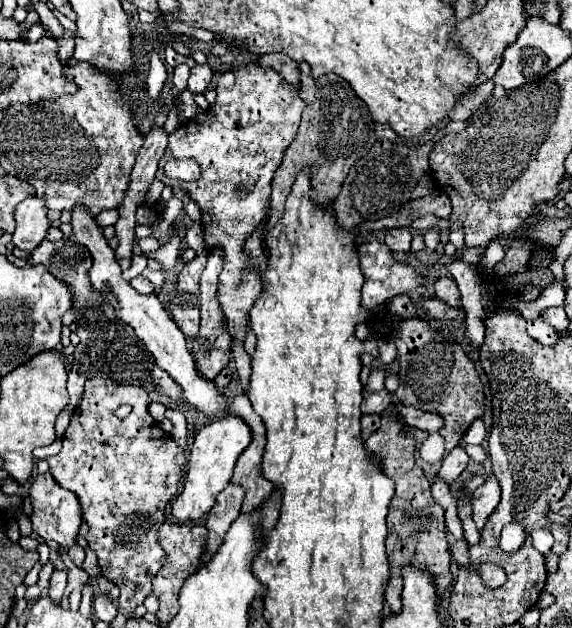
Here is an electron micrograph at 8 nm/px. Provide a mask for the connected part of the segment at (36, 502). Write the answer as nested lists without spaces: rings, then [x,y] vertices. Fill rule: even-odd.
[[[47,471],[47,473],[39,473],[29,489],[29,501],[31,501],[31,507],[33,507],[33,515],[31,515],[31,523],[33,523],[33,531],[41,537],[41,539],[53,539],[57,541],[61,547],[69,549],[75,545],[75,535],[83,523],[83,517],[81,517],[81,509],[79,509],[79,503],[77,503],[77,497],[71,493],[71,491],[65,491],[61,489],[53,475]]]

